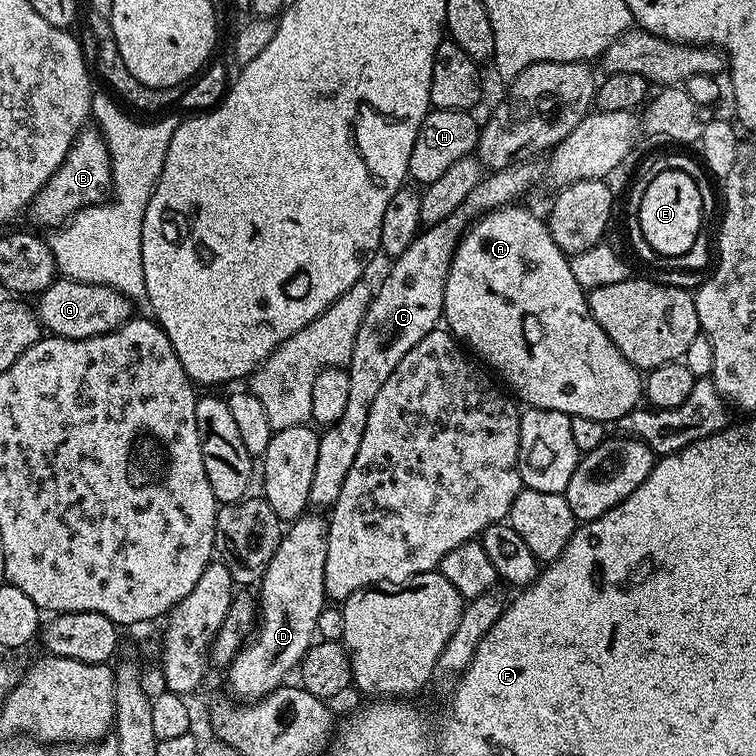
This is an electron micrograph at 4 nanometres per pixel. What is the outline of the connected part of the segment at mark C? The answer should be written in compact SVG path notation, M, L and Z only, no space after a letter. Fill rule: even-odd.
M535 159L518 160L508 168L497 168L489 171L474 190L442 222L425 227L402 250L400 256L391 261L388 273L384 276L380 288L375 289L370 306L362 318L362 326L358 326L358 338L354 338L354 350L350 362L346 365L350 378L350 395L346 401L346 410L338 422L327 425L320 432L318 446L318 466L314 466L314 482L310 486L309 501L313 505L321 504L324 510L331 509L338 494L342 490L342 482L346 482L346 474L350 474L350 466L354 466L354 454L358 454L358 446L362 442L362 434L366 434L366 418L370 406L374 406L374 398L378 390L394 374L394 366L426 338L426 334L437 331L444 314L444 291L446 278L456 253L456 243L468 231L473 220L480 219L485 212L495 208L511 205L522 195L539 176L542 168L536 165Z

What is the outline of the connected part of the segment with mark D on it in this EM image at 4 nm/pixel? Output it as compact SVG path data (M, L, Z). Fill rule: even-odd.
M305 514L291 521L283 529L278 550L274 550L274 558L270 558L270 566L266 566L264 576L258 581L258 619L254 635L245 643L231 664L227 665L228 688L231 695L240 702L260 700L275 692L285 683L288 675L295 673L300 666L300 659L306 650L317 639L316 627L318 614L326 607L324 594L324 575L326 574L326 546L328 545L328 521L322 515Z

